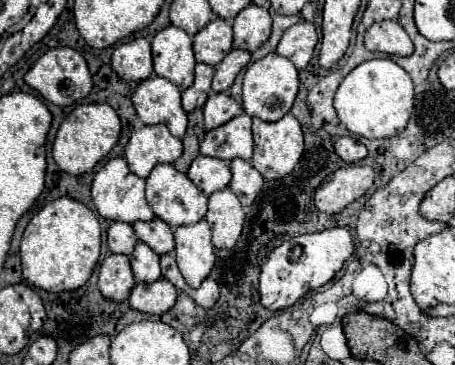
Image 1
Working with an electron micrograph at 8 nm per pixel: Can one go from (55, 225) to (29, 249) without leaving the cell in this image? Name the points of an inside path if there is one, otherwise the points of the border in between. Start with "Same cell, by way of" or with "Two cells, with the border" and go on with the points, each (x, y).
Same cell, by way of (45, 238)

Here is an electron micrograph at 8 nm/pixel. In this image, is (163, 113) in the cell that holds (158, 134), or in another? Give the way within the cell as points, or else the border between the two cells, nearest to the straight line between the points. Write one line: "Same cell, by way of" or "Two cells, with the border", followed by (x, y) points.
Two cells, with the border (142, 125), (165, 124), (168, 127), (168, 130), (174, 136), (176, 136), (176, 138), (181, 139)

